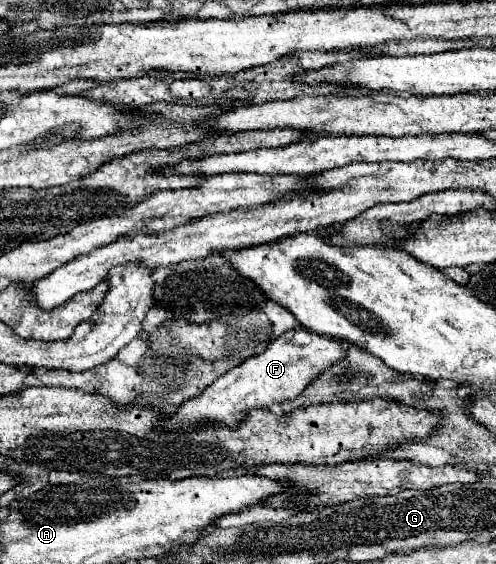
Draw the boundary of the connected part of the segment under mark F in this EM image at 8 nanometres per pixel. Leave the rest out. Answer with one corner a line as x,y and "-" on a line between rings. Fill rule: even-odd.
297,326
279,338
273,338
269,346
233,370
225,372
211,384
201,396
187,400
169,420
165,420
167,430
195,430
203,428
203,422
225,422
231,428
237,426
239,420
245,418
247,410
253,408
269,408
271,404
297,398
325,368
343,360
347,348
343,340
321,336
309,332
303,326

